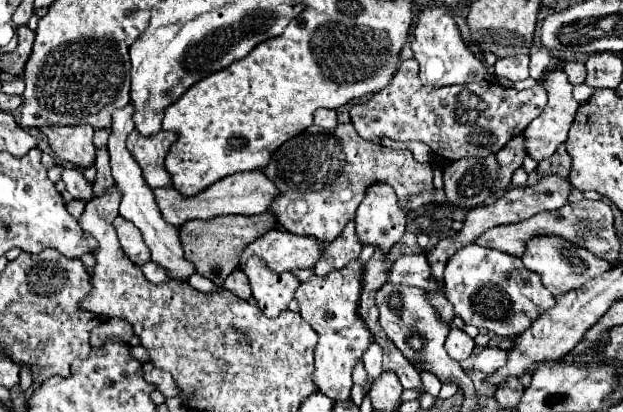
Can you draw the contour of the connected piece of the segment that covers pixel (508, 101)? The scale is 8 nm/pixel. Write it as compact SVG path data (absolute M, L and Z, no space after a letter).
M409 59L401 65L397 75L391 79L391 83L379 91L373 93L365 103L357 103L351 107L351 121L357 129L357 133L367 141L379 141L381 137L389 137L395 141L421 141L431 147L433 153L439 157L457 161L463 157L487 157L491 153L497 153L503 149L503 145L521 133L547 105L547 93L543 85L535 85L527 91L517 89L505 89L499 83L493 81L479 81L479 83L467 83L467 85L451 85L451 87L425 87L419 81L419 63L415 59Z

